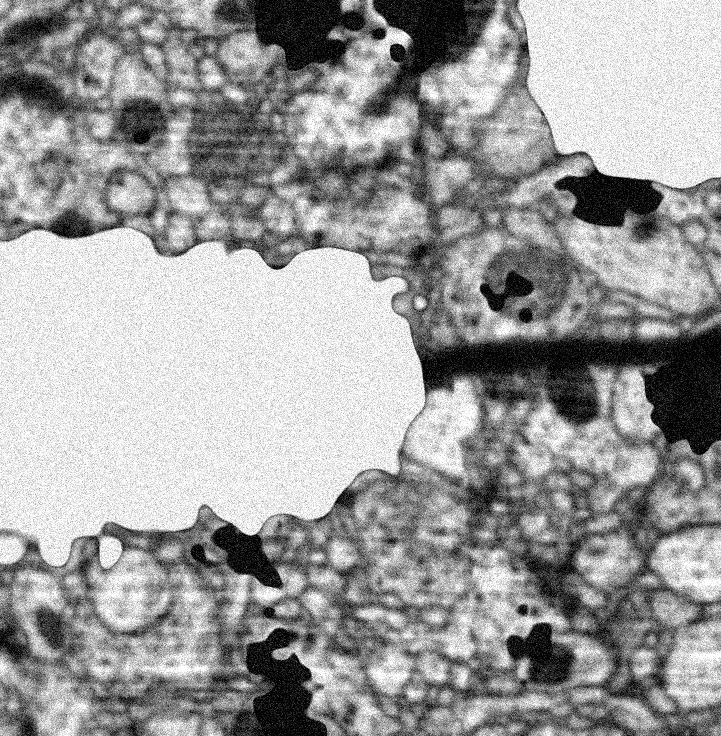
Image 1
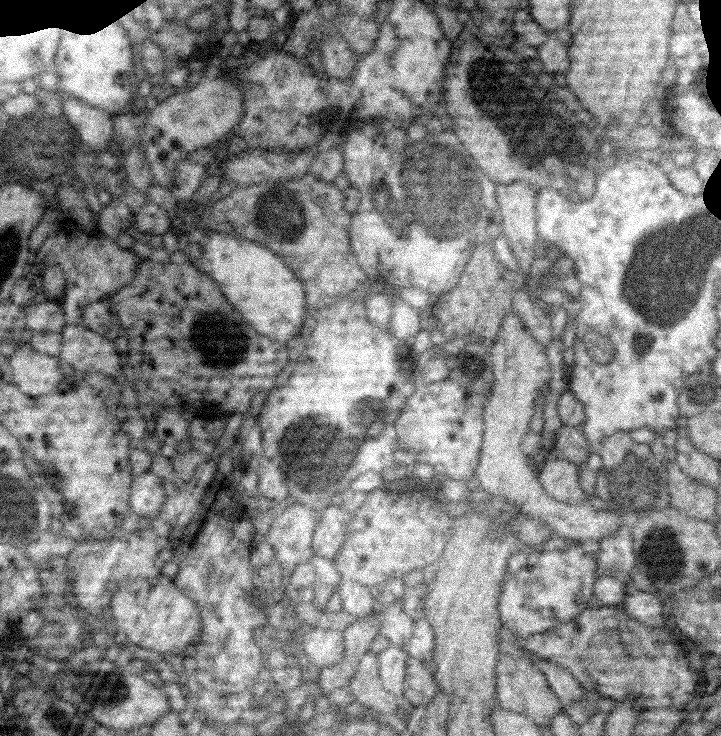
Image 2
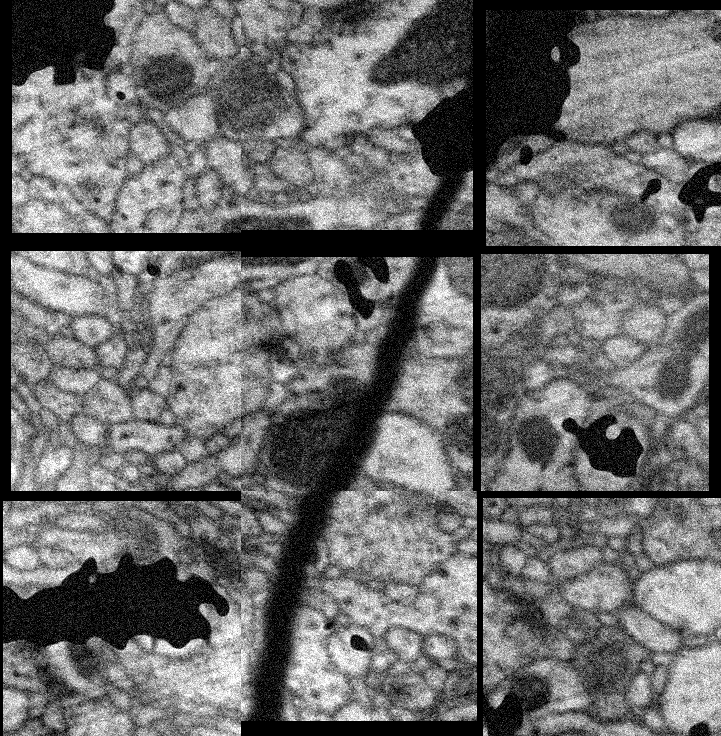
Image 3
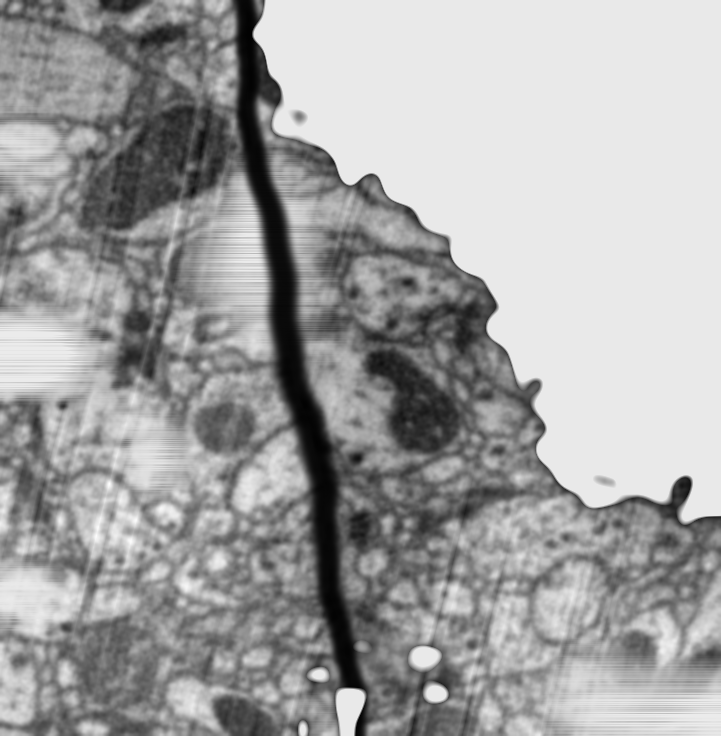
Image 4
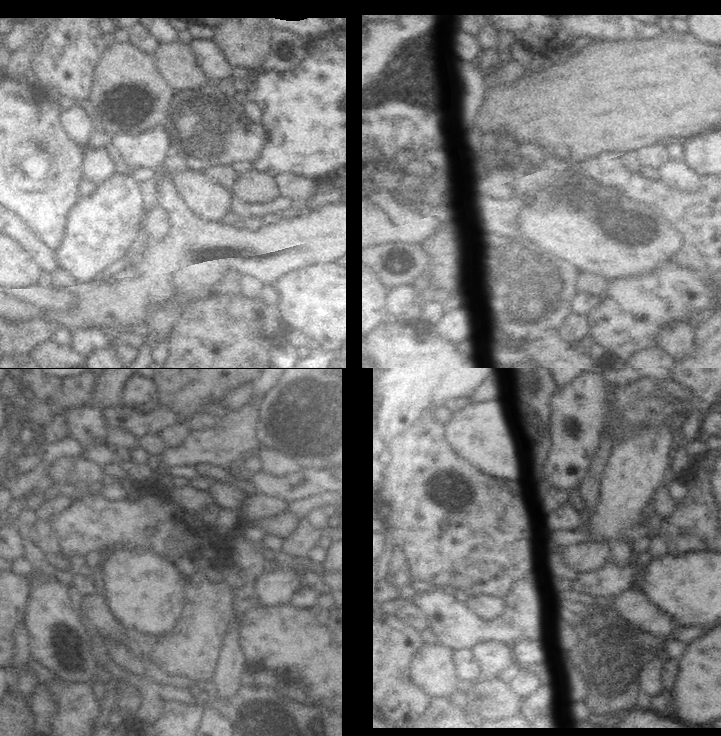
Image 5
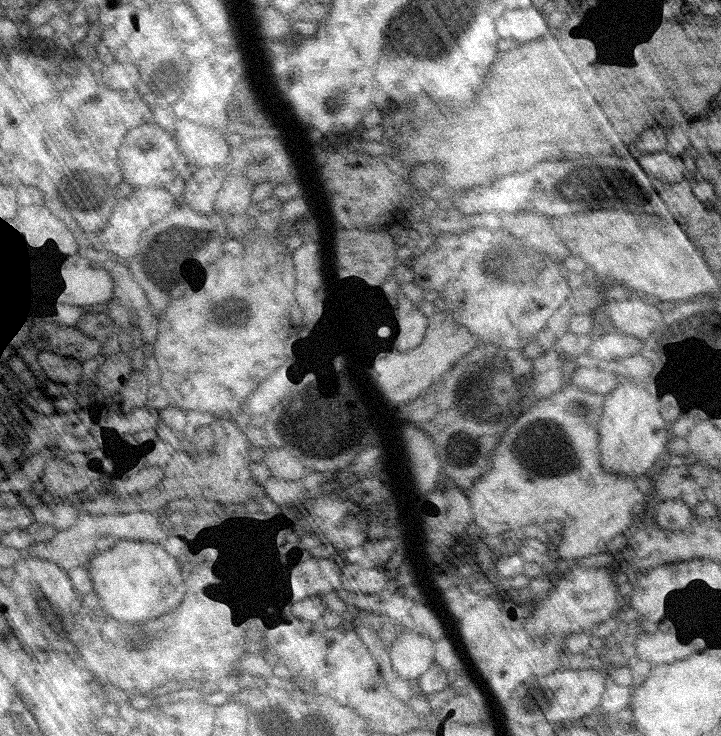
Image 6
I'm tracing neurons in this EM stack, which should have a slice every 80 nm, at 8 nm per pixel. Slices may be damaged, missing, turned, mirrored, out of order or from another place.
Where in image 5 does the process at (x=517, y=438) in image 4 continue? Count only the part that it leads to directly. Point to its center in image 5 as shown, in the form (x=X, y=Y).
(x=138, y=424)

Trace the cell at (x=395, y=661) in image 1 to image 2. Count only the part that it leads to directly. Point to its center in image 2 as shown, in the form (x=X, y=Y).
(x=33, y=372)

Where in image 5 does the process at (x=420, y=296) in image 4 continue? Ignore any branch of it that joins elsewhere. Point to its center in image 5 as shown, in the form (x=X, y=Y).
(x=324, y=300)

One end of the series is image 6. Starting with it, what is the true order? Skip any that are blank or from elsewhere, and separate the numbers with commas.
6, 1, 3, 5, 2, 4

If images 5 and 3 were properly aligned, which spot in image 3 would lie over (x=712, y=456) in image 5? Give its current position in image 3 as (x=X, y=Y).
(x=678, y=467)

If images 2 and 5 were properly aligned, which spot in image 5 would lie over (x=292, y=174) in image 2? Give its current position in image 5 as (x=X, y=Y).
(x=558, y=408)

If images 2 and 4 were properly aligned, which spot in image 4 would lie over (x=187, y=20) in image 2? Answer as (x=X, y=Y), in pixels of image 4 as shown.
(x=3, y=504)

